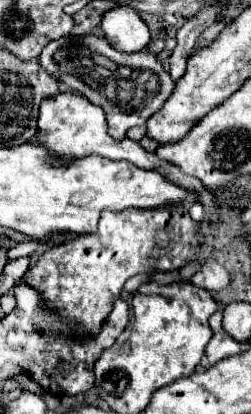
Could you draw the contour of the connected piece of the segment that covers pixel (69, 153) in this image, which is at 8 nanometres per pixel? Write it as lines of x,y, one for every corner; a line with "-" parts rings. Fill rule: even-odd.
61,92
55,94
51,98
47,98
41,106
41,114
39,114
39,132
37,132
37,140
39,144
47,146
49,150
53,150
55,154
73,158
73,156
81,156
81,154
103,154
105,158
111,160
129,160
135,166
146,170
163,171
169,182
175,182
191,192
197,192
201,198
201,204
205,208
205,212
209,216
219,216
221,208
215,204
215,196
203,188
203,184
199,180
195,180
193,176
187,175
171,162
165,162
161,158
157,158
153,152
147,152
139,142
115,142
109,134
107,134
107,124
105,124
105,114
101,106
95,106
91,102
87,102
87,98
83,98
81,94
73,94
73,92

